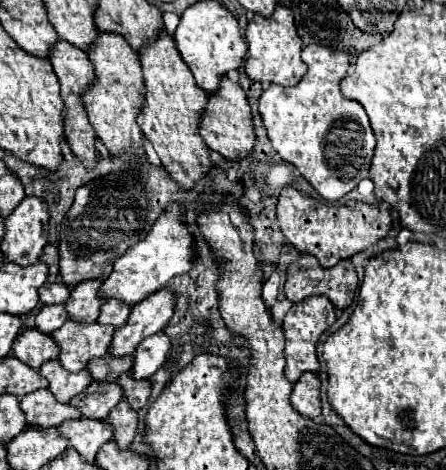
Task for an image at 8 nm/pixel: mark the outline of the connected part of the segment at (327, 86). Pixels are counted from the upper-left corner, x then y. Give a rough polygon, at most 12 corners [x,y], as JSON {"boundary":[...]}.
{"boundary":[[303,48],[293,88],[259,112],[275,152],[321,198],[369,176],[375,136],[339,90],[349,54]]}

